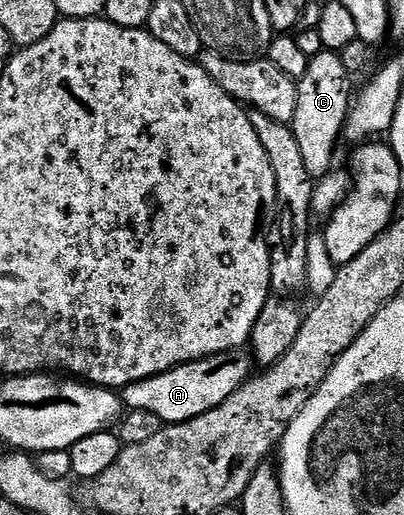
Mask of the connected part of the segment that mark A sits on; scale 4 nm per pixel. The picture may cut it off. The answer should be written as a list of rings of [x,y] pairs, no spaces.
[[[242,348],[230,350],[226,354],[213,354],[211,358],[201,358],[199,362],[184,362],[175,370],[146,378],[143,382],[132,382],[121,391],[120,398],[125,405],[127,402],[130,410],[152,412],[156,416],[160,416],[163,423],[187,422],[216,408],[216,404],[224,404],[224,400],[228,400],[228,396],[232,396],[232,392],[239,390],[251,377],[250,366],[252,367],[251,355]]]

